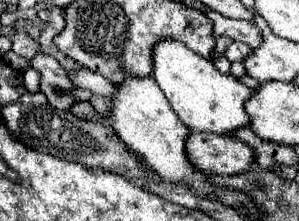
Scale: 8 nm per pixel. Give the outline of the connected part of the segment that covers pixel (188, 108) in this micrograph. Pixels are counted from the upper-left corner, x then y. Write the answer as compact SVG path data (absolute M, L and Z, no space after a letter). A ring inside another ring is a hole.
M159 42L153 52L153 78L163 90L167 102L177 112L183 124L191 130L231 134L239 128L249 126L249 114L245 112L245 102L251 98L253 90L241 80L221 74L211 60L191 52L181 42Z

